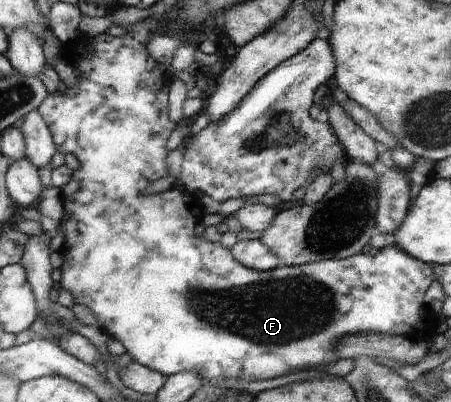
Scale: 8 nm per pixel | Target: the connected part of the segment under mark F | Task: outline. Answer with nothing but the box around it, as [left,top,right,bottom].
[37,18,435,384]

